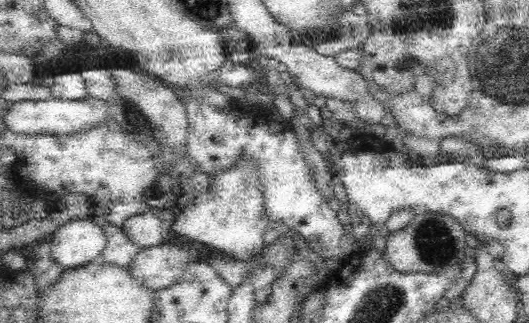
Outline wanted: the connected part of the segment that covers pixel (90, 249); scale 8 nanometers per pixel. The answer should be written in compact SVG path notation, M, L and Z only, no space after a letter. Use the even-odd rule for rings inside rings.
M101 218L74 220L60 226L49 240L52 259L60 268L77 268L101 258L107 235Z

